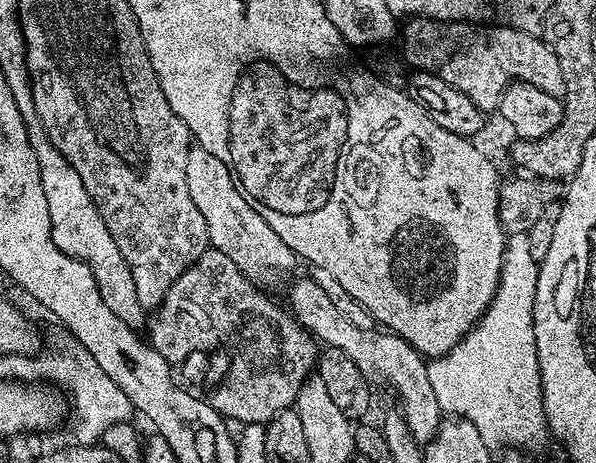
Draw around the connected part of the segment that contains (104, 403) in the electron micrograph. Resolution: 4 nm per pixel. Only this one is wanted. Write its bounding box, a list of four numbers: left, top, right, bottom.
[55,337,133,445]

